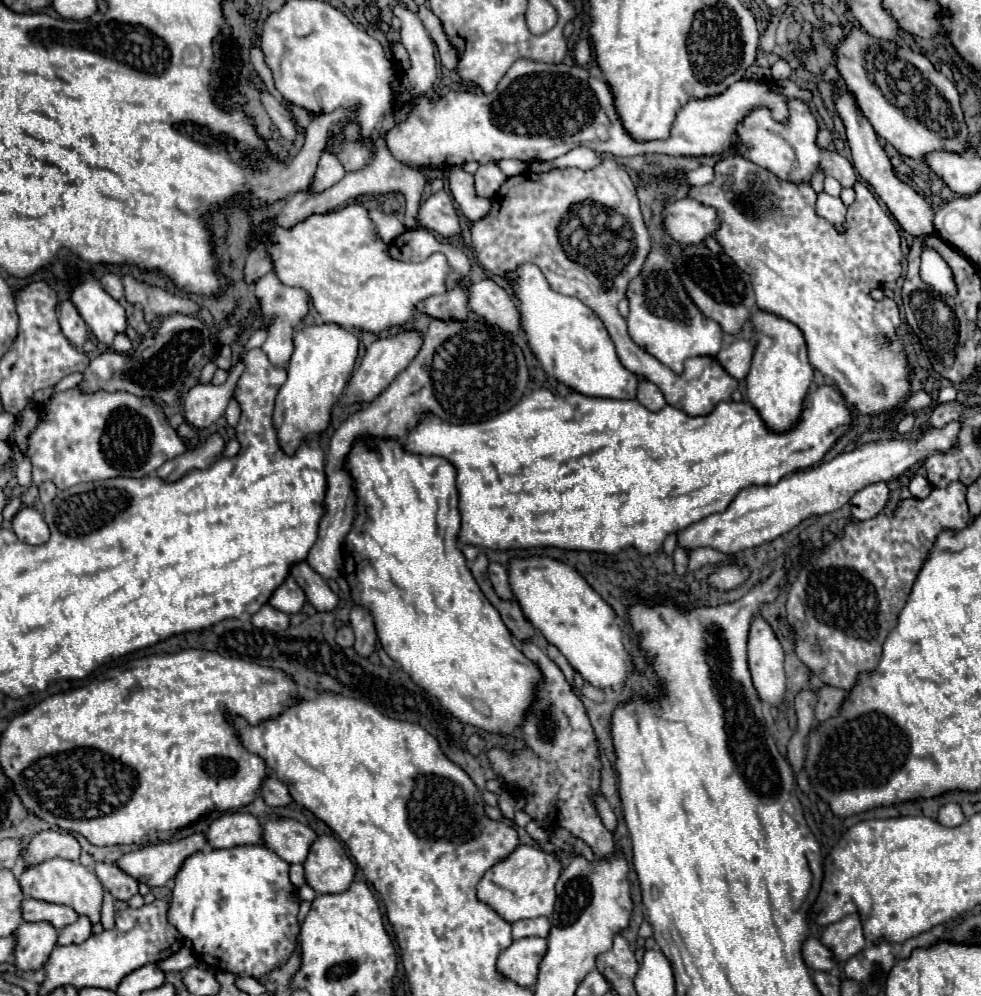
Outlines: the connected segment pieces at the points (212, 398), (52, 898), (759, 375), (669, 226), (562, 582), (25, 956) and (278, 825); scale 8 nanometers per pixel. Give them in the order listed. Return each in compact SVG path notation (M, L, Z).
M196 382L184 398L186 420L198 430L208 428L224 414L232 396L234 396L232 388Z
M54 858L54 860L48 860L44 864L26 868L20 874L20 886L22 886L22 892L28 898L36 898L36 900L44 900L44 902L54 902L54 904L64 904L64 906L70 906L76 914L88 916L92 924L100 922L104 888L96 880L96 874L86 870L80 862Z
M756 310L752 316L752 328L754 336L758 338L754 346L752 366L746 376L748 384L748 400L752 406L760 412L762 420L774 430L784 432L794 426L802 412L802 404L806 398L806 392L810 388L814 370L806 356L806 342L796 324L792 324L786 318L780 318L766 310Z
M682 198L666 204L662 212L664 232L680 244L700 244L704 236L718 228L716 210L692 198Z
M548 556L512 558L508 578L526 620L568 658L584 680L598 688L622 684L632 662L624 650L620 628L612 628L614 612L574 568Z
M20 924L14 932L16 948L14 948L14 966L18 970L38 970L42 968L48 952L56 946L58 930L52 924Z
M278 818L262 824L262 844L276 852L288 864L302 864L316 832L298 820Z

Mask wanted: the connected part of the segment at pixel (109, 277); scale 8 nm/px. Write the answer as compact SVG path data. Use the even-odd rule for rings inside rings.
M112 272L104 274L104 276L100 278L100 284L102 284L102 288L104 288L112 298L116 298L116 300L120 300L120 298L124 296L122 282L120 282L120 278L118 278L116 274L112 274Z

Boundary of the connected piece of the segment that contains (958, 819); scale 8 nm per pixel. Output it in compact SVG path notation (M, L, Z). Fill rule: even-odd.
M946 804L940 808L938 812L938 822L942 826L948 826L948 828L954 828L954 826L960 826L964 822L964 816L962 816L962 810L958 804Z

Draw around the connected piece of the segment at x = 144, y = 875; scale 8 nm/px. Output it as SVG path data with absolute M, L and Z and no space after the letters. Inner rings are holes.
M190 834L176 842L158 842L140 850L122 854L114 864L138 882L164 886L176 876L186 856L206 848L204 834Z

